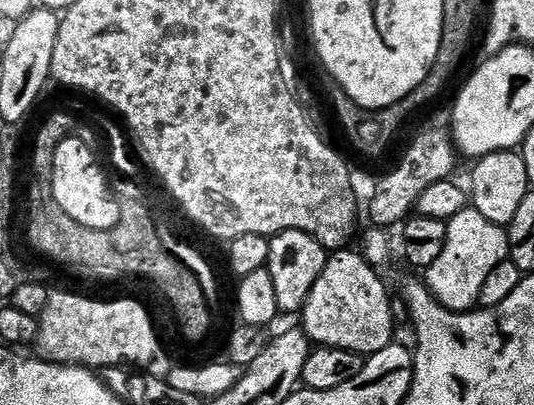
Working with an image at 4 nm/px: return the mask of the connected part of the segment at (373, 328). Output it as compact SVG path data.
M354 249L336 250L328 257L321 276L317 276L317 284L313 284L313 292L309 292L307 302L301 311L301 329L312 343L319 346L345 348L364 356L381 352L381 348L392 345L397 323L391 311L392 295L387 294L387 286L379 279L374 265L368 262L362 253L354 254Z

